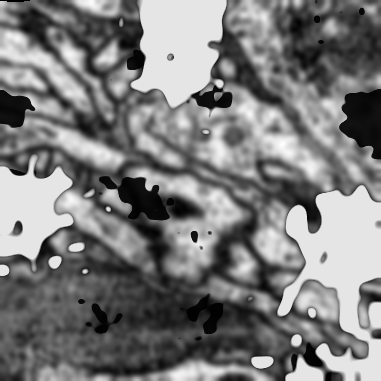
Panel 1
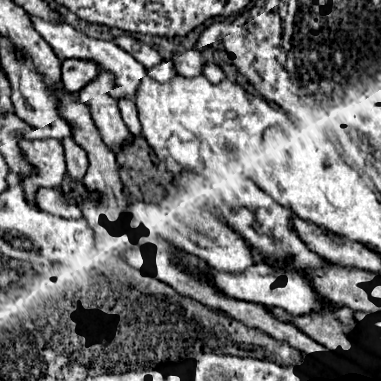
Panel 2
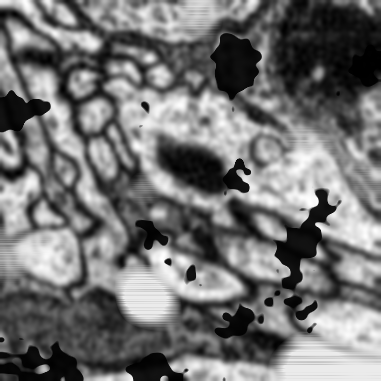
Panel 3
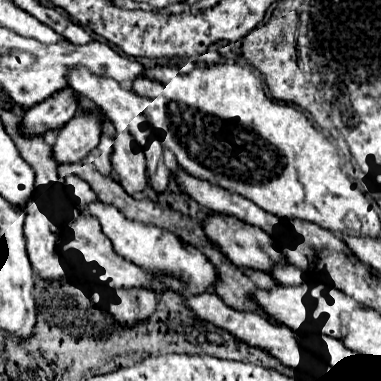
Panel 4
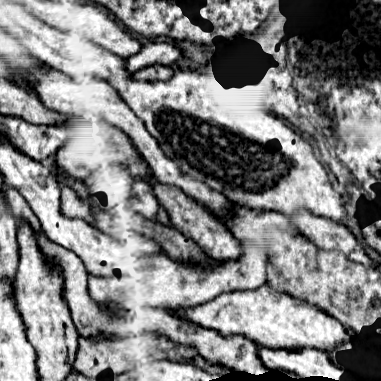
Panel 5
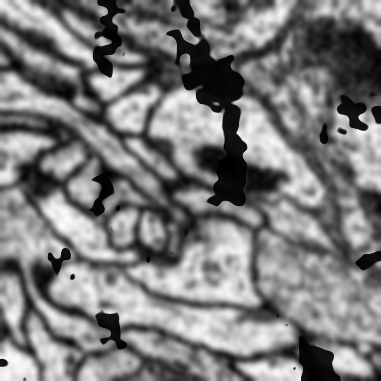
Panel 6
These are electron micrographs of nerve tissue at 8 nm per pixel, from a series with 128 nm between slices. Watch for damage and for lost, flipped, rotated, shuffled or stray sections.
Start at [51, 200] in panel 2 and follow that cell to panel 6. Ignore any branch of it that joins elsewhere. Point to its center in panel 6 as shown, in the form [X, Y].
[85, 189]

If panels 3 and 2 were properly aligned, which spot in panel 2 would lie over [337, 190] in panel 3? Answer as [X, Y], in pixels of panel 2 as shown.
[348, 187]

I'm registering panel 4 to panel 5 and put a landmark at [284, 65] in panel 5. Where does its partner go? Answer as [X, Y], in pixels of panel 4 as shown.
[300, 64]

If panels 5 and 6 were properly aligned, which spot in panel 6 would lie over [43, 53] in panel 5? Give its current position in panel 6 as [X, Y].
[41, 42]

